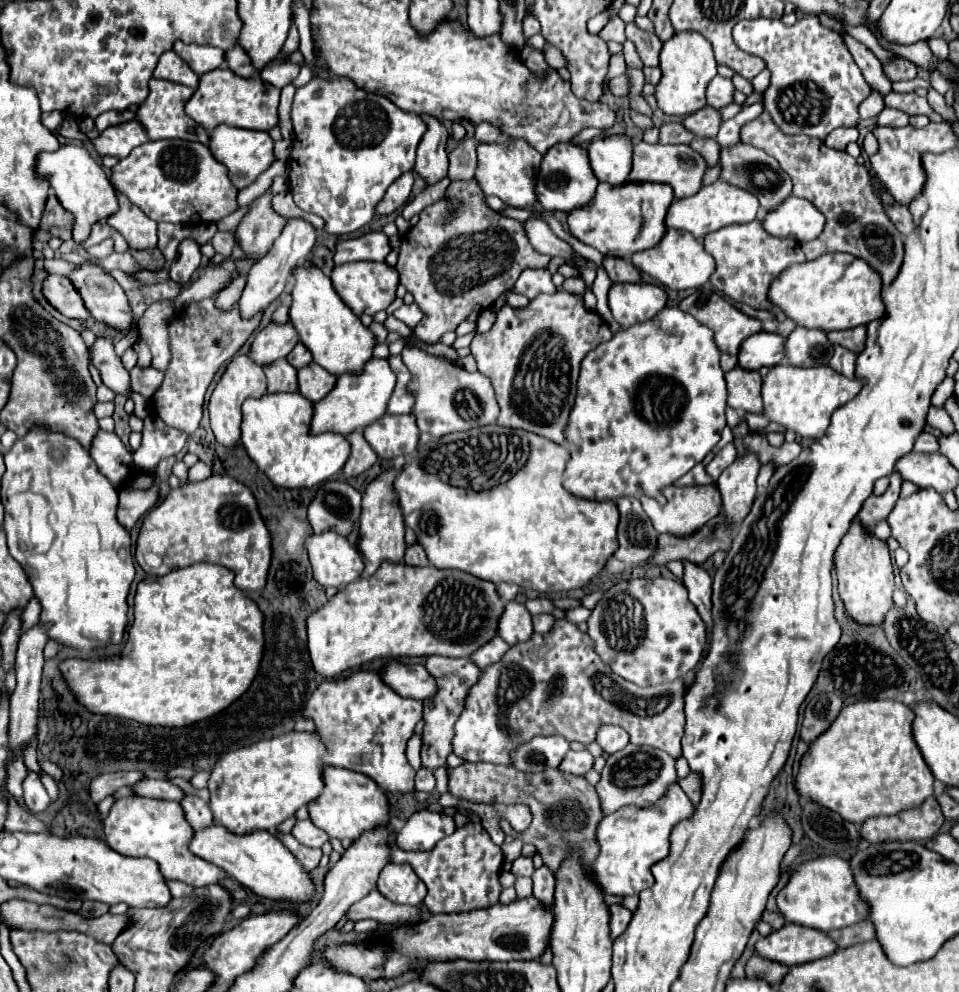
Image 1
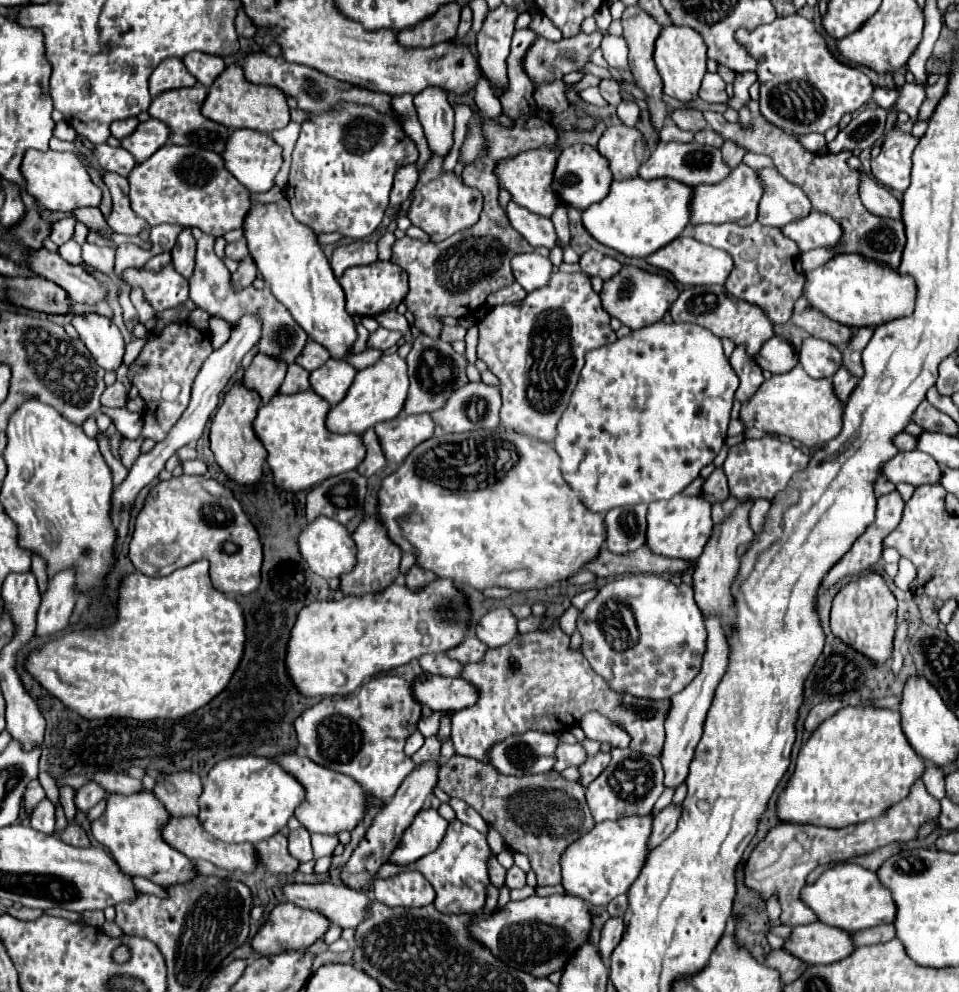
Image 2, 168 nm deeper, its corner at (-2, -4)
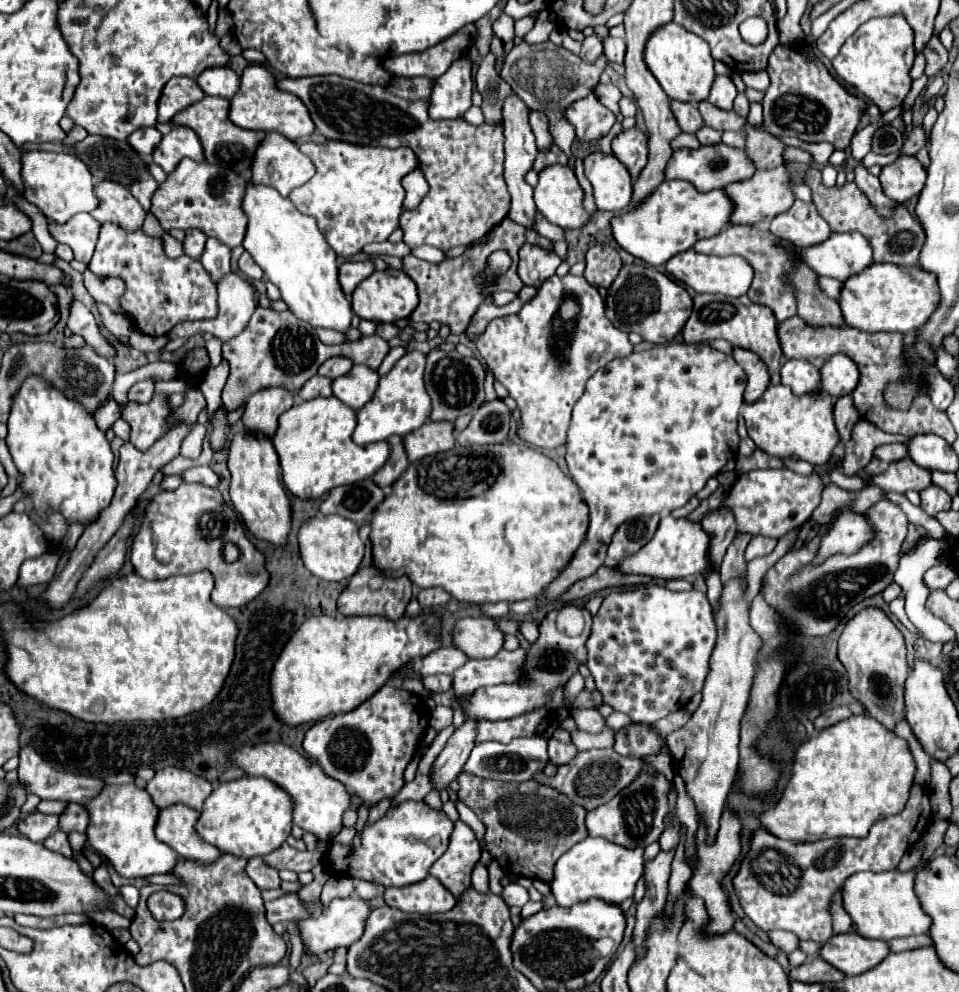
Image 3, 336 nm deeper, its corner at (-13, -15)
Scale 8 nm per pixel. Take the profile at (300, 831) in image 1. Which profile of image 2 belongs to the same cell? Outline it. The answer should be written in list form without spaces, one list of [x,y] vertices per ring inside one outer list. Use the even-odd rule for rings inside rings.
[[[306,828],[292,830],[288,834],[288,852],[298,862],[310,862],[312,860],[312,844],[310,844],[310,832]]]

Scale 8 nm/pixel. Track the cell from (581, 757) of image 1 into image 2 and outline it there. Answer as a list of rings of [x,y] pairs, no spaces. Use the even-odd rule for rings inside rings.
[[[560,742],[554,754],[556,754],[554,770],[558,770],[558,772],[562,772],[568,766],[578,766],[578,764],[582,764],[582,760],[586,760],[586,752],[584,752],[582,744],[578,744],[578,742],[576,744]]]

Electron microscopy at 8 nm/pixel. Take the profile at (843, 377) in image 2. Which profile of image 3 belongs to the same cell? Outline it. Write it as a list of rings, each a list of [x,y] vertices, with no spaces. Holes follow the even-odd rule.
[[[847,395],[839,397],[835,401],[835,425],[839,429],[839,435],[841,435],[841,443],[849,441],[851,437],[851,429],[853,425],[861,419],[861,415],[857,415],[857,407],[853,403],[853,399]]]

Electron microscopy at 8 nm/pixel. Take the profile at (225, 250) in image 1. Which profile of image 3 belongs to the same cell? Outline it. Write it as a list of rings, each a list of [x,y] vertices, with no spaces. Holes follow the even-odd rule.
[[[245,251],[241,257],[239,257],[239,269],[245,273],[245,275],[249,275],[249,277],[253,277],[253,279],[261,279],[263,277],[263,271],[261,271],[261,267],[253,261],[253,257]]]

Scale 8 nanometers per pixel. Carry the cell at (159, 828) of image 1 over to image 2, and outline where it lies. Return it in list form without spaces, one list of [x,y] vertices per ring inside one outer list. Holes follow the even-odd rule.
[[[136,792],[130,796],[124,794],[108,794],[106,796],[106,810],[100,818],[92,822],[92,836],[110,850],[120,870],[128,876],[142,876],[152,880],[154,884],[166,886],[166,884],[178,884],[194,878],[190,860],[182,856],[178,850],[170,848],[164,840],[158,828],[166,824],[170,814],[158,800],[154,800],[152,792]]]

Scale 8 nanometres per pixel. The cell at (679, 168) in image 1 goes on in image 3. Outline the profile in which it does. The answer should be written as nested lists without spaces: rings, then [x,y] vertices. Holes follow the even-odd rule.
[[[723,143],[719,145],[709,145],[709,147],[699,147],[699,149],[677,149],[673,157],[667,163],[665,169],[665,179],[683,179],[689,181],[697,187],[697,191],[711,191],[711,189],[723,189],[729,183],[745,181],[755,173],[753,163],[747,159],[745,151],[727,147]]]

